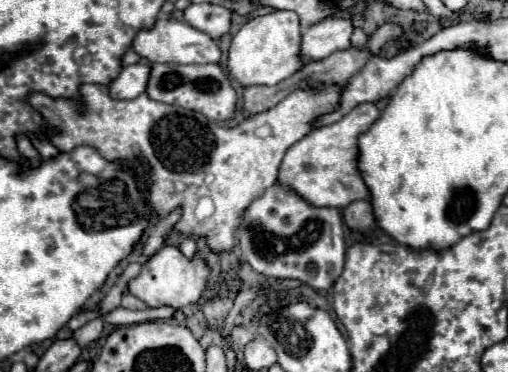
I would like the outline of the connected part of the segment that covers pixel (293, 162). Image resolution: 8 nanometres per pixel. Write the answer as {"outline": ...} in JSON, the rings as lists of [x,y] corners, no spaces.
{"outline":[[[362,103],[354,107],[348,115],[344,115],[338,123],[312,129],[302,141],[298,141],[286,151],[278,171],[278,183],[290,187],[298,197],[302,197],[314,207],[344,209],[352,201],[366,199],[368,189],[356,169],[356,157],[358,157],[356,139],[360,133],[368,131],[378,117],[380,111],[374,103]]]}

